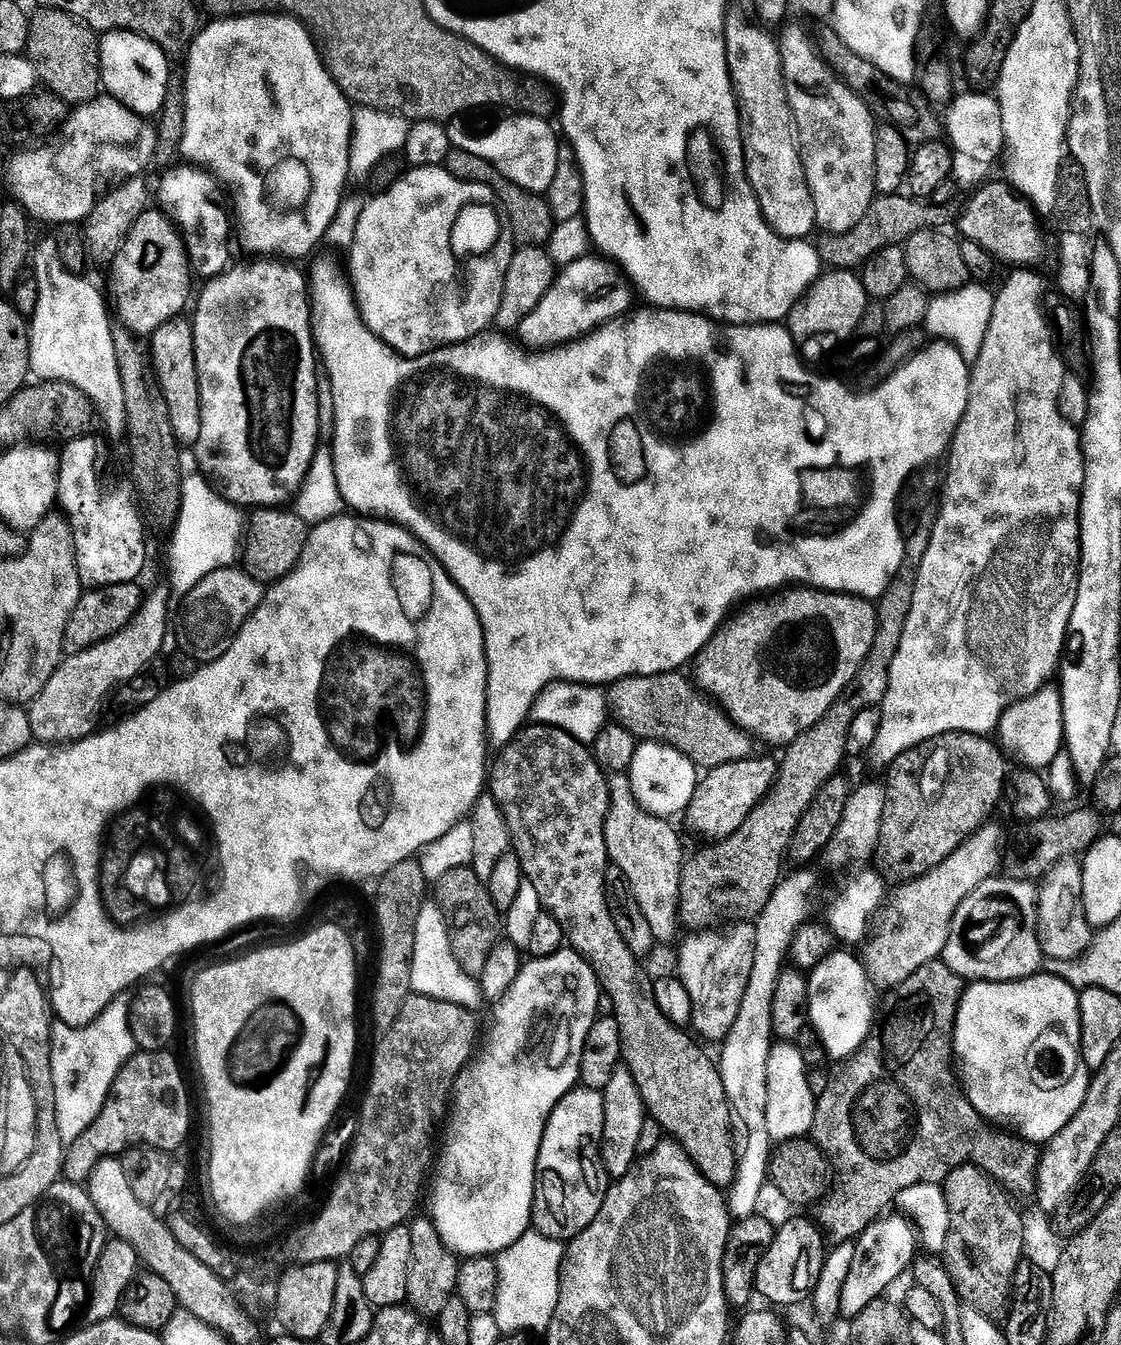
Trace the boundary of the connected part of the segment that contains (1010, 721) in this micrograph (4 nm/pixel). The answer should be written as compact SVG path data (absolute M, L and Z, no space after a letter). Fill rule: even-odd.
M1048 684L1029 696L1018 703L1011 703L1005 709L1000 716L996 736L1005 751L1014 752L1029 767L1044 770L1063 751L1065 745L1062 692L1057 685Z

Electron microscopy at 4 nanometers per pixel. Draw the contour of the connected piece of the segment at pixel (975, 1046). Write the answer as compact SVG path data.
M1037 974L1024 980L1012 980L1004 983L972 982L965 987L964 997L960 999L960 1009L956 1015L956 1033L952 1036L954 1056L962 1073L962 1087L965 1096L982 1114L982 1118L996 1126L1003 1126L1025 1140L1031 1140L1037 1146L1047 1145L1063 1132L1065 1126L1078 1114L1078 1110L1088 1097L1090 1069L1080 1054L1080 992L1074 985L1068 984L1061 977L1053 974Z

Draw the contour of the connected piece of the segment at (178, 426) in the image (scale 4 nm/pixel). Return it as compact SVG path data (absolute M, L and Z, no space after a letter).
M180 318L162 325L151 335L150 342L152 342L155 352L170 366L170 376L164 384L162 382L162 391L168 403L168 416L171 418L176 439L183 447L186 447L201 443L201 432L205 421L204 396L202 390L200 392L196 344L194 342L195 325L190 320L189 323L184 319Z

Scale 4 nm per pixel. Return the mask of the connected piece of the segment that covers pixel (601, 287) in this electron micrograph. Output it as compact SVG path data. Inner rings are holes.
M585 258L576 261L563 269L562 275L549 290L548 296L529 314L526 329L528 328L530 335L540 336L544 344L550 343L551 340L576 342L585 334L609 322L619 321L627 313L624 311L631 306L632 296L634 297L631 283L626 279L623 271L613 266L607 259L592 259ZM579 280L588 280L588 305L585 308L576 304L576 283ZM580 335L582 336L579 338Z

